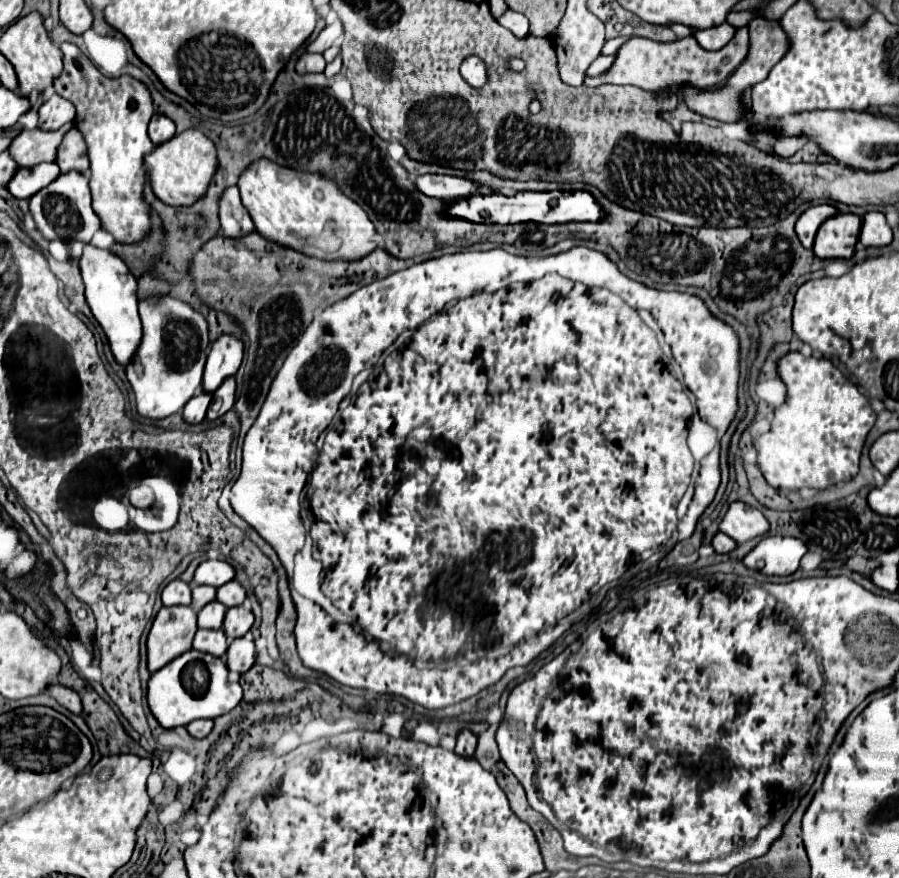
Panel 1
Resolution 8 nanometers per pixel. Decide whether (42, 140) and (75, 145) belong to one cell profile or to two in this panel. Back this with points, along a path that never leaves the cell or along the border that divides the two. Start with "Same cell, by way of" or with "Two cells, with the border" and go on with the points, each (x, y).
Two cells, with the border (55, 161), (56, 151), (57, 148), (60, 146), (61, 140), (64, 138), (64, 135), (68, 133), (69, 130), (72, 130), (74, 127)

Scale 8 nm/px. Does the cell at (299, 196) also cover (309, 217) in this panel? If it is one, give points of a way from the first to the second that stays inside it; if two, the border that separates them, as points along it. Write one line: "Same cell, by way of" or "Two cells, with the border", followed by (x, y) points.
Same cell, by way of (304, 207)

